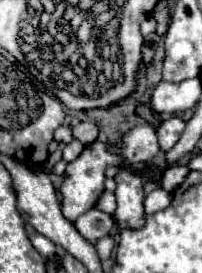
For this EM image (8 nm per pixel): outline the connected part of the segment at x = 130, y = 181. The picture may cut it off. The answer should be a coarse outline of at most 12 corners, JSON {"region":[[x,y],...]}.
{"region":[[127,168],[117,176],[119,228],[143,226],[143,184]]}

